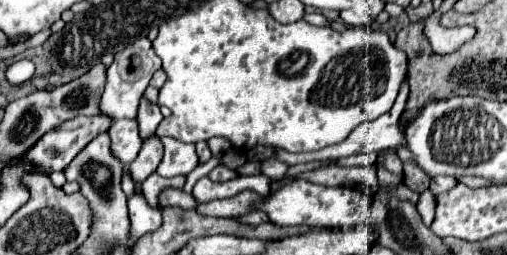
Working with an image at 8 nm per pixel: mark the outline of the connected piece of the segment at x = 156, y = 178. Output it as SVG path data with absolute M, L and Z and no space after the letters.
M151 173L151 177L145 183L141 183L141 193L145 195L149 205L157 207L157 195L159 195L161 187L165 189L165 187L183 187L183 185L185 185L185 177L183 175L167 179L167 177L161 177L157 173Z

